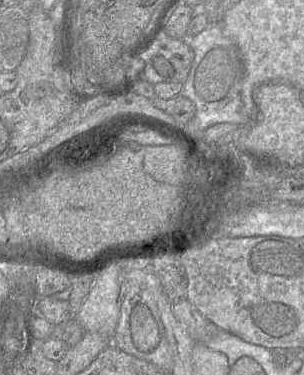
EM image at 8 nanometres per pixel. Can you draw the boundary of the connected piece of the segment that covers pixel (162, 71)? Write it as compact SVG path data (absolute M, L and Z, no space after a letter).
M161 32L140 58L144 63L141 79L154 85L161 82L184 83L194 59L191 47L180 38Z

